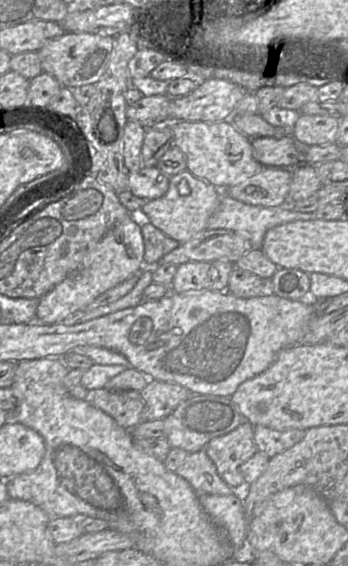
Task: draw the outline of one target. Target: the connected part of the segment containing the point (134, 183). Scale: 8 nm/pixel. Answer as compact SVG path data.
M143 167L139 171L129 171L128 190L145 200L162 197L169 188L170 177L155 167Z

